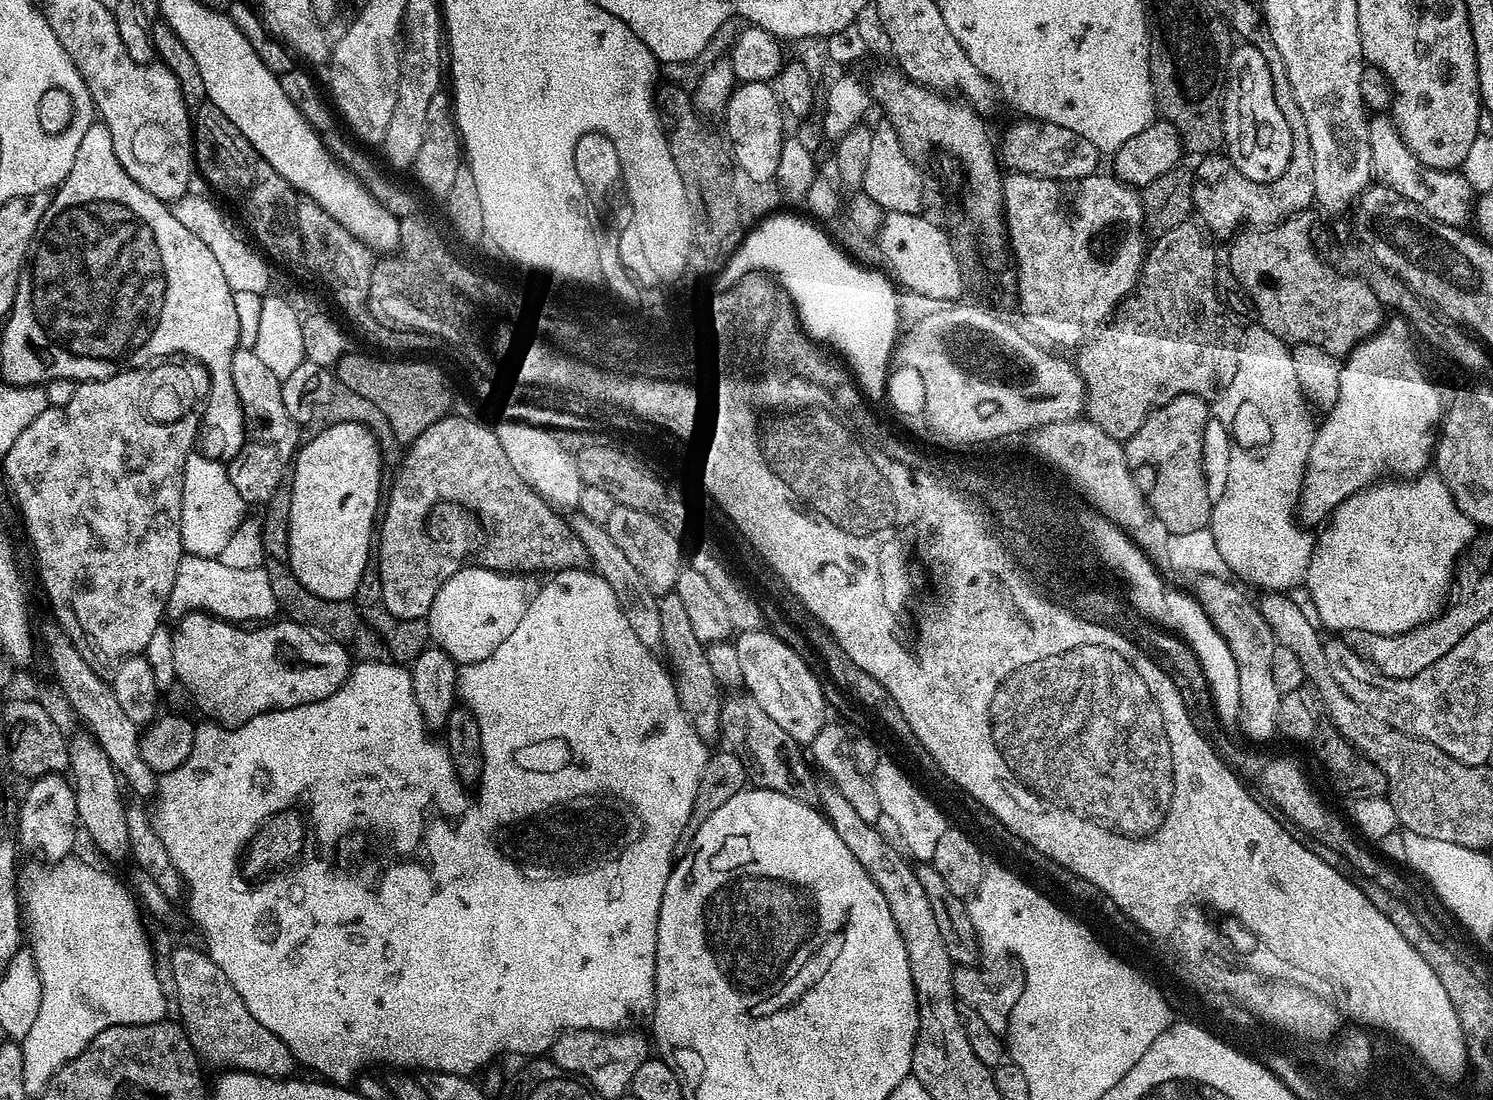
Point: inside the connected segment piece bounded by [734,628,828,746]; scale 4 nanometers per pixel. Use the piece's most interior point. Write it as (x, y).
(777, 677)

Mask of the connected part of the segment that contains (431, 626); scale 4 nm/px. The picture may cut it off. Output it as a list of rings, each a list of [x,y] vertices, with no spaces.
[[[486,566],[485,568],[464,568],[458,578],[460,582],[457,582],[454,576],[449,576],[444,580],[438,594],[434,594],[434,602],[426,617],[428,635],[431,643],[446,654],[450,654],[457,665],[476,664],[480,666],[486,658],[490,658],[490,654],[494,654],[494,650],[500,648],[502,642],[506,642],[506,638],[510,638],[514,626],[522,622],[522,614],[526,614],[528,609],[530,588],[528,592],[525,577],[518,574],[500,573]]]

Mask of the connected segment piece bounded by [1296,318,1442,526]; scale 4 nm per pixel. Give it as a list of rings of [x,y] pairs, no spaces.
[[[1403,318],[1392,319],[1343,357],[1336,401],[1327,409],[1325,416],[1328,417],[1319,421],[1316,437],[1310,446],[1304,485],[1300,487],[1300,501],[1296,504],[1296,515],[1301,525],[1323,525],[1342,501],[1369,484],[1377,483],[1385,475],[1384,471],[1396,478],[1411,478],[1421,475],[1427,469],[1424,467],[1427,464],[1429,467],[1433,459],[1430,440],[1428,444],[1428,424],[1432,430],[1436,430],[1442,423],[1440,388],[1420,365],[1420,356],[1412,345],[1408,321]]]

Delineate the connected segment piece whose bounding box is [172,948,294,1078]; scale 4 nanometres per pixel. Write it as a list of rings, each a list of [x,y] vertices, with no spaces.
[[[176,948],[172,952],[172,980],[174,983],[176,983],[176,996],[174,992],[174,1000],[176,1003],[176,1000],[178,1003],[180,1003],[180,1016],[179,1019],[183,1021],[183,1023],[186,1025],[187,1031],[189,1033],[194,1034],[196,1032],[195,1039],[198,1041],[200,1039],[199,1047],[202,1049],[204,1047],[204,1052],[206,1055],[209,1056],[210,1059],[213,1060],[216,1064],[221,1064],[221,1069],[224,1070],[235,1070],[238,1072],[253,1072],[256,1076],[274,1076],[277,1078],[288,1078],[293,1075],[292,1072],[292,1064],[294,1065],[294,1057],[292,1055],[292,1051],[283,1044],[282,1041],[276,1037],[274,1033],[272,1033],[270,1030],[266,1030],[266,1026],[262,1026],[257,1022],[256,1019],[253,1018],[253,1016],[250,1014],[250,1010],[246,1010],[246,1006],[242,1002],[242,998],[238,994],[238,990],[236,987],[229,982],[229,980],[226,978],[226,974],[222,974],[222,970],[219,969],[219,966],[216,965],[208,955],[207,951],[201,950],[200,952],[196,948]]]

